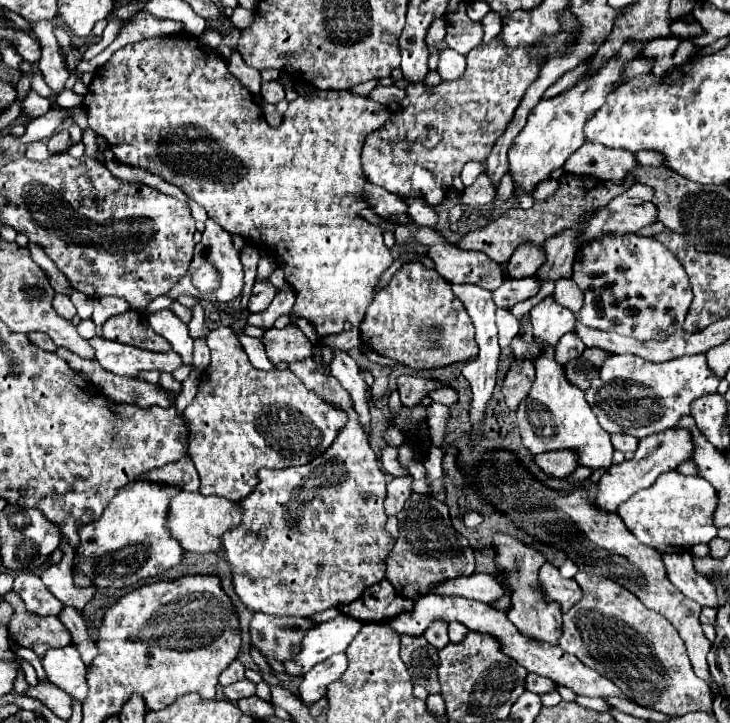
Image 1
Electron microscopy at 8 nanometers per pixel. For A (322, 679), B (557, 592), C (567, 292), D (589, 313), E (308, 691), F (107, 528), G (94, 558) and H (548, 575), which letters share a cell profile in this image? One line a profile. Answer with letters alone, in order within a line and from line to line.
A E
B H
C
D
F G

